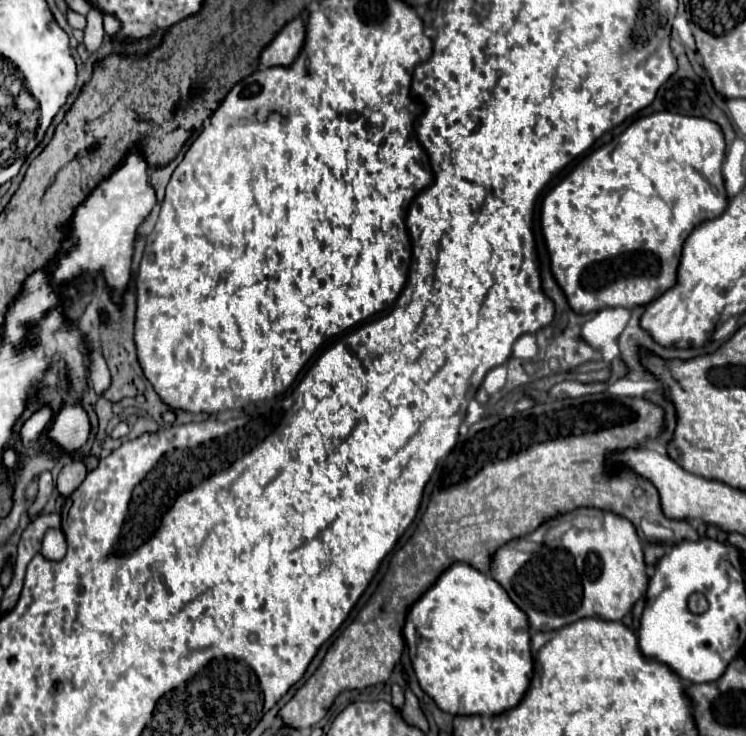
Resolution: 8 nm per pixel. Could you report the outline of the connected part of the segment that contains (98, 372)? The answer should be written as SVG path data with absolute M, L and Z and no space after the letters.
M92 352L92 364L90 364L90 376L92 376L92 388L96 394L102 394L110 386L110 372L100 352Z

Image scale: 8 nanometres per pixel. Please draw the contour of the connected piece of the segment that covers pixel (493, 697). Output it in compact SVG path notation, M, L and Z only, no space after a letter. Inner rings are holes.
M452 564L448 568L448 572L444 572L444 576L440 576L440 580L436 580L436 584L432 584L432 588L428 592L424 592L424 596L420 596L420 600L416 600L416 604L412 604L412 608L408 608L408 620L404 622L404 642L408 646L408 654L410 654L416 678L420 682L420 688L438 704L440 710L444 710L448 714L454 714L454 716L456 714L494 716L496 712L510 710L522 700L522 696L528 690L530 680L532 680L534 662L532 662L532 652L530 652L530 634L528 634L528 618L526 618L526 614L510 600L506 590L492 576L478 572L470 564Z

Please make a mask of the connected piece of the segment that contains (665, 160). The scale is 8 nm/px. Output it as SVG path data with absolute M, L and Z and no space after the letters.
M654 112L650 116L642 116L636 118L618 138L612 140L612 144L604 146L602 150L596 150L588 156L582 158L582 162L572 170L570 176L566 176L542 202L542 232L544 232L544 240L550 252L550 264L552 264L552 274L556 278L556 282L562 286L570 306L580 312L580 314L588 314L588 312L598 312L600 308L634 308L634 306L644 306L648 302L652 302L654 298L658 298L660 294L664 294L668 288L674 286L676 282L676 270L678 270L678 262L680 262L680 254L682 254L682 244L688 238L688 234L706 218L718 218L726 206L728 206L728 198L726 198L726 188L724 188L724 178L722 178L722 160L724 160L724 134L722 128L706 118L694 118L694 116L682 116L682 114L674 114L674 112Z

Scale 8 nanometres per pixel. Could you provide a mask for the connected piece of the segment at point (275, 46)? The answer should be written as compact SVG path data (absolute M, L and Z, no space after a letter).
M300 18L290 20L276 36L274 40L262 50L260 54L260 66L288 66L298 56L306 36L306 26Z

